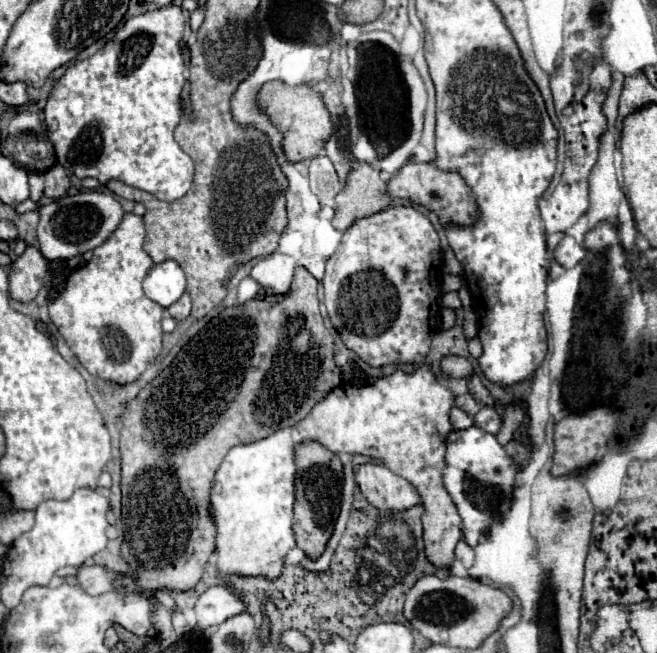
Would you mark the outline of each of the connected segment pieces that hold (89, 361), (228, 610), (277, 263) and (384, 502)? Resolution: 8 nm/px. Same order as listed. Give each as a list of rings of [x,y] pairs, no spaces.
[[[126,214],[116,232],[100,248],[94,248],[92,260],[68,276],[64,292],[50,304],[50,318],[80,364],[90,374],[114,384],[138,380],[162,348],[160,322],[166,312],[142,290],[142,280],[152,266],[142,244],[142,218]]]
[[[212,586],[204,594],[200,594],[194,610],[198,618],[196,628],[208,630],[240,614],[244,610],[244,602],[238,596],[234,596],[230,590],[226,590],[224,586]]]
[[[274,252],[258,260],[258,264],[254,264],[250,278],[254,278],[260,288],[272,290],[276,296],[284,296],[290,290],[296,268],[298,268],[298,262],[292,256]]]
[[[368,462],[354,466],[354,480],[362,496],[380,512],[408,510],[420,504],[416,488],[382,464]]]

